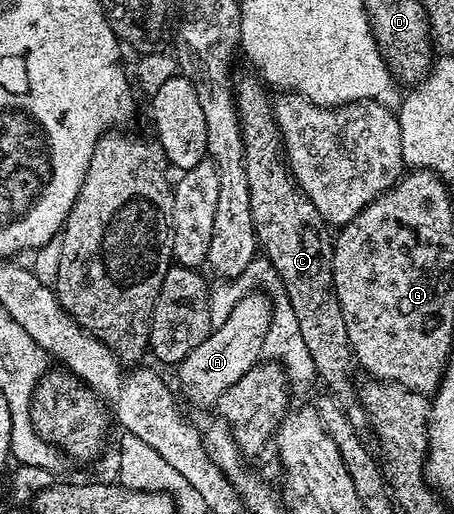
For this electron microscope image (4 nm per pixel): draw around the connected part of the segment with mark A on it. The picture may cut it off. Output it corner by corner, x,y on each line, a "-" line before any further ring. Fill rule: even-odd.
263,292
246,294
225,321
215,326
212,334
202,339
202,343
198,343
198,347
194,347
194,351
190,351
190,355
180,362
178,372
185,391
196,401
209,407
215,406
222,391
238,383
238,379
242,379
242,375
246,375
246,371
250,371
250,367
261,360
271,318
272,302

